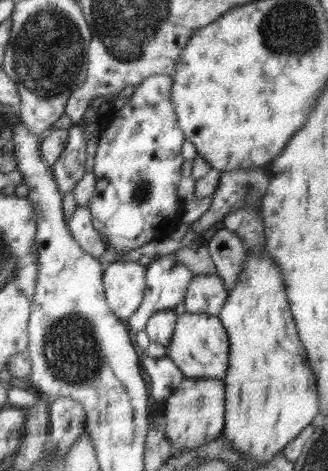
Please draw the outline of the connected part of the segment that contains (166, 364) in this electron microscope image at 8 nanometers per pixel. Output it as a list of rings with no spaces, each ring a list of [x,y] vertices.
[[[167,355],[162,358],[145,356],[142,366],[151,377],[151,395],[157,402],[167,401],[183,380],[182,369]]]

